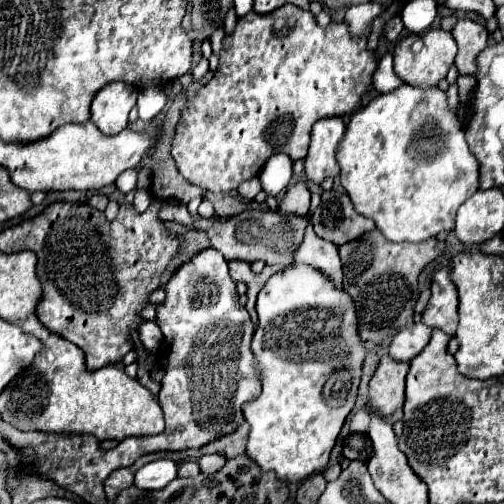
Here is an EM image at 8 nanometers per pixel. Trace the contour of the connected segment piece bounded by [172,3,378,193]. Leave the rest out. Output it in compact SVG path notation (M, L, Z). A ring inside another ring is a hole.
M286 3L284 7L280 7L280 9L276 9L276 11L268 13L268 15L258 15L258 13L250 11L248 15L238 19L236 29L230 35L224 37L224 51L220 55L220 67L218 67L214 79L200 89L198 97L192 103L186 103L182 119L180 119L178 127L176 127L176 137L172 141L172 157L176 161L178 171L190 183L218 193L218 191L234 191L242 181L246 181L250 177L256 177L262 171L266 159L270 155L274 155L274 153L286 153L292 161L304 159L306 153L308 153L312 125L316 121L324 119L324 117L344 117L344 115L354 113L360 107L362 97L372 89L372 75L374 75L374 71L378 67L378 53L368 49L368 35L362 35L362 37L364 37L364 41L358 39L358 37L352 37L346 23L330 23L328 27L320 27L310 11L304 11L304 9L300 9L296 5L290 5L290 3Z

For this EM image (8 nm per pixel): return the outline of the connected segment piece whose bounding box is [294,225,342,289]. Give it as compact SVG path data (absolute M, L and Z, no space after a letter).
M308 225L304 241L296 249L294 261L320 269L338 289L342 289L342 263L338 257L338 247L334 243L316 237L312 225Z

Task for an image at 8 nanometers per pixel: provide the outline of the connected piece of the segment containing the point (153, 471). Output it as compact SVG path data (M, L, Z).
M170 459L152 461L152 463L148 463L136 471L134 485L138 489L158 491L158 489L164 489L170 481L174 481L176 473L178 473L178 467L174 461L170 461Z

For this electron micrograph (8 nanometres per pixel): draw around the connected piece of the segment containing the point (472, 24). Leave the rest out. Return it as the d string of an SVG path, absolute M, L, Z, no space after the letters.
M458 19L452 29L452 35L458 43L456 69L460 75L476 75L476 55L488 45L488 31L484 25L472 19Z

